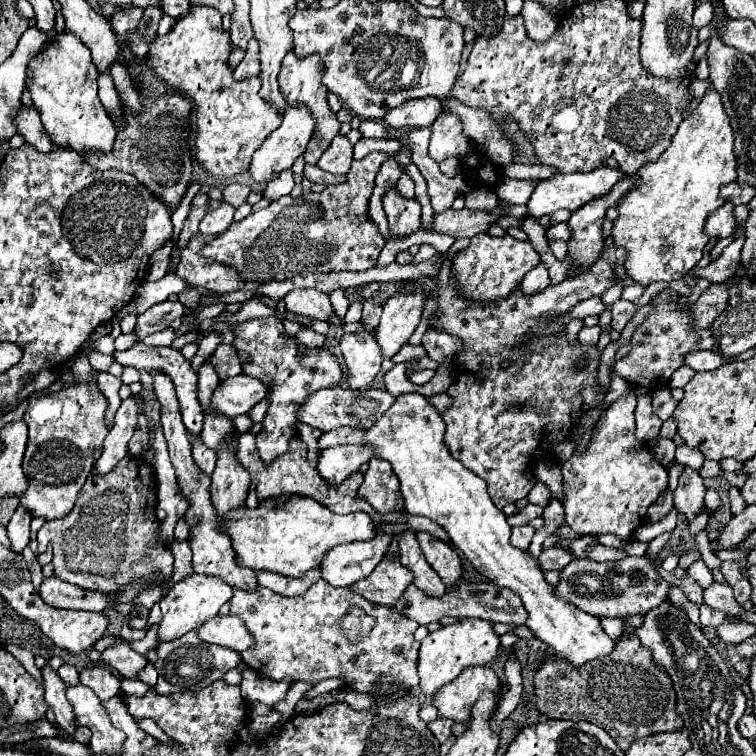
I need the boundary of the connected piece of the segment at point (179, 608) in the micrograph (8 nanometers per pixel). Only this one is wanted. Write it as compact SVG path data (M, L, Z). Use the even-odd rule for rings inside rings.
M193 573L193 575L185 577L183 581L175 583L161 601L163 621L159 625L159 641L173 641L173 639L185 635L187 631L197 629L203 621L215 617L219 613L219 607L223 603L227 603L231 599L231 595L233 595L231 585L223 583L223 579L209 577L209 575Z

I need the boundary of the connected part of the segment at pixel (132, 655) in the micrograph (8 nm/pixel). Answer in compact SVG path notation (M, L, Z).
M115 641L101 653L99 663L107 663L109 667L117 669L123 677L135 677L137 671L141 671L147 665L147 659L133 651L129 643Z

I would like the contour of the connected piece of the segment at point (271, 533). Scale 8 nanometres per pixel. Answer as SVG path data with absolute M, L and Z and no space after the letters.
M297 495L265 499L255 509L241 507L241 511L229 511L225 519L219 517L219 523L221 531L225 531L233 543L237 565L253 571L279 573L285 577L301 577L309 569L319 567L325 551L333 549L335 545L367 541L377 535L377 527L367 513L337 515L319 505L315 499Z

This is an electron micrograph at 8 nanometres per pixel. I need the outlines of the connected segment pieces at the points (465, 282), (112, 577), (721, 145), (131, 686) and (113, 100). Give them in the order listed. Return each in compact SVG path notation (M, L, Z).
M487 233L475 235L471 245L455 255L453 271L457 273L459 291L475 301L489 303L493 299L505 299L523 279L523 275L539 263L539 255L531 247L529 241L517 241L511 235L505 237L491 237Z
M127 453L109 475L97 475L93 471L73 511L65 519L47 521L37 537L49 537L53 545L53 573L61 581L105 595L117 595L133 579L153 579L153 571L157 569L157 583L149 583L149 587L159 587L173 575L173 553L169 547L161 547L157 539L159 521L155 511L157 479L153 469L143 457Z
M711 87L707 95L701 99L697 109L679 125L671 145L661 153L655 163L647 163L637 171L639 183L631 191L627 191L621 201L615 205L619 217L613 221L613 245L623 247L627 251L625 271L635 283L647 287L655 281L673 281L681 279L687 271L691 271L701 259L703 247L709 243L709 235L705 233L705 221L711 211L719 209L725 199L719 197L719 189L727 183L737 181L735 171L735 155L733 155L733 135L729 117L723 109L721 95Z
M123 679L123 691L131 693L131 695L143 695L151 685L147 683L141 683L137 679Z
M99 73L97 83L99 83L99 99L101 99L103 107L109 109L109 111L113 111L113 115L117 119L121 119L121 101L117 97L111 73Z

